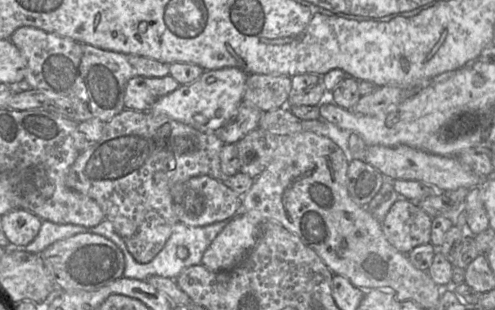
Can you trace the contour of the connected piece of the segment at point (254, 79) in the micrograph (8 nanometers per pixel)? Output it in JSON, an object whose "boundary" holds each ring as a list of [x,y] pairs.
{"boundary":[[[249,74],[242,101],[269,112],[287,105],[292,91],[287,75]]]}

